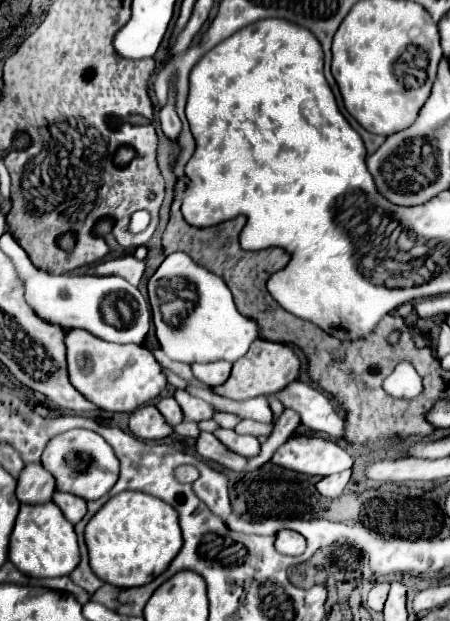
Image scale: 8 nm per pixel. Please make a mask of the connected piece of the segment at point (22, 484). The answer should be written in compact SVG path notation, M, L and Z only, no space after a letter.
M26 465L22 469L20 479L18 479L18 489L16 497L24 505L44 505L52 501L52 495L56 491L54 477L40 465Z

